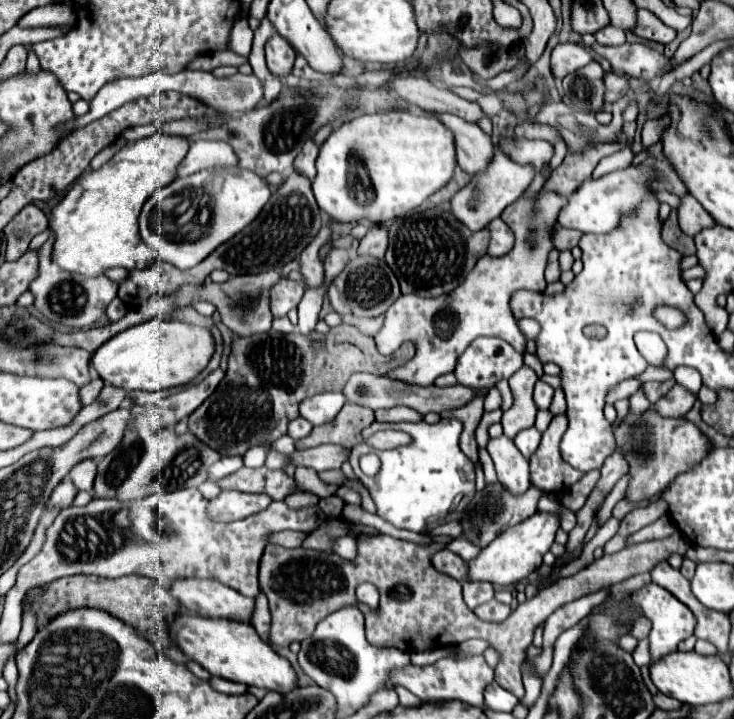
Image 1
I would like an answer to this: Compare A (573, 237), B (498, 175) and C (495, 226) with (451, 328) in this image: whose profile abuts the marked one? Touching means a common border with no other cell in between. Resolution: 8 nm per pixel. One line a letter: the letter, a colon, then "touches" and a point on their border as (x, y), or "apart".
A: touches (551, 237)
B: touches (509, 205)
C: touches (512, 244)

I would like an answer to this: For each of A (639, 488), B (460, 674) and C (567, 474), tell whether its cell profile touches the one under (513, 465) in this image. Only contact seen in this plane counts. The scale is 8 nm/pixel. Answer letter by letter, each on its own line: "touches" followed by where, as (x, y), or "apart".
A: apart
B: apart
C: touches (529, 472)

